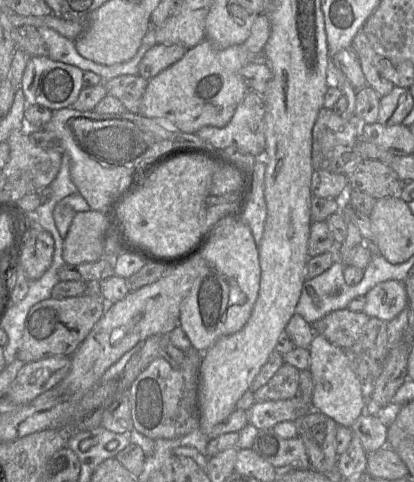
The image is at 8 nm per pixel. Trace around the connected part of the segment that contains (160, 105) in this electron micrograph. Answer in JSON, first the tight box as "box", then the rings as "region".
{"box":[139,38,264,133],"region":[[[205,38],[187,49],[176,63],[149,79],[139,114],[167,119],[186,133],[196,133],[204,126],[224,127],[249,90],[239,71],[252,61],[264,61],[262,54],[249,52],[243,44],[221,49]]]}

